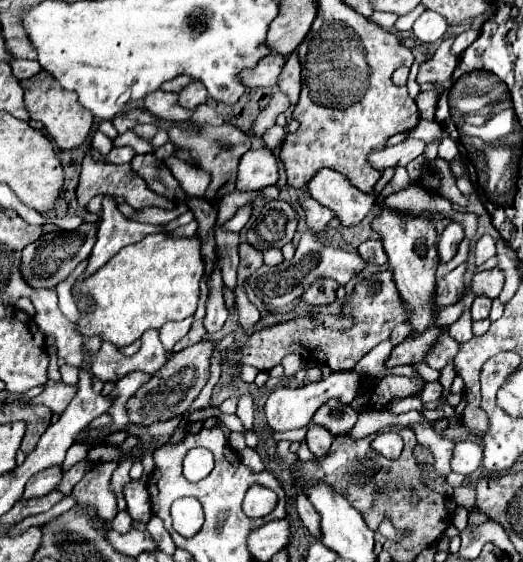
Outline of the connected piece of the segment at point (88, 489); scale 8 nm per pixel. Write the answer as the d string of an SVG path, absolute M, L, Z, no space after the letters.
M99 463L88 471L83 479L73 488L73 497L79 505L92 505L105 523L111 523L118 513L117 498L110 490L112 472L118 463Z

